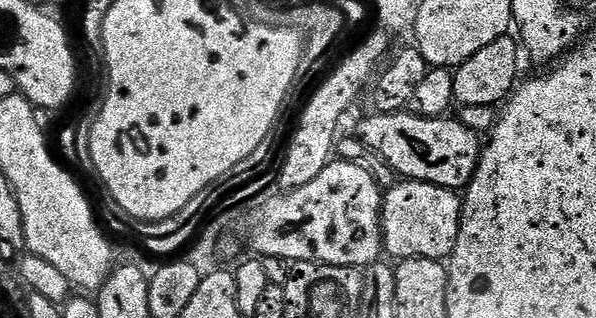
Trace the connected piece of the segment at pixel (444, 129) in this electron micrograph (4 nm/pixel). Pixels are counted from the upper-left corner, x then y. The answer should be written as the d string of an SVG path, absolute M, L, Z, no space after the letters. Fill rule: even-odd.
M410 110L393 114L380 112L369 115L359 122L356 135L359 140L364 142L364 146L368 146L376 154L380 154L380 158L384 158L384 162L388 162L388 166L392 166L392 170L397 172L399 177L408 180L423 180L441 188L455 190L465 189L466 185L470 183L484 147L479 133L468 130L468 126L464 126L456 118L419 116Z

